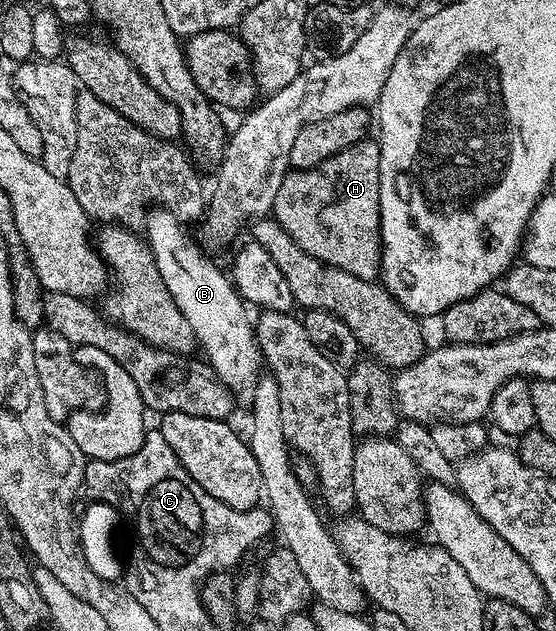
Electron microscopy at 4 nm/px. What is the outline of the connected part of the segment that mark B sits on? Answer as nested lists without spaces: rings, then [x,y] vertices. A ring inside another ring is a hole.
[[[158,209],[155,212],[154,216],[151,214],[145,220],[144,228],[146,227],[146,231],[144,230],[144,235],[149,242],[150,252],[154,255],[156,269],[160,269],[160,277],[164,277],[164,285],[168,285],[168,291],[172,293],[172,299],[176,301],[180,313],[184,313],[184,317],[188,317],[188,323],[192,325],[195,340],[200,344],[200,347],[206,350],[206,355],[204,354],[205,362],[210,364],[212,370],[218,375],[218,379],[224,381],[224,385],[228,385],[228,389],[233,393],[239,404],[249,405],[254,402],[254,390],[263,374],[264,360],[262,351],[258,348],[256,327],[252,322],[252,315],[250,319],[249,313],[246,312],[248,304],[239,295],[231,276],[227,272],[225,275],[205,255],[207,252],[200,246],[199,240],[195,236],[194,240],[182,228],[185,227],[183,220],[176,218],[171,211],[165,209]]]

